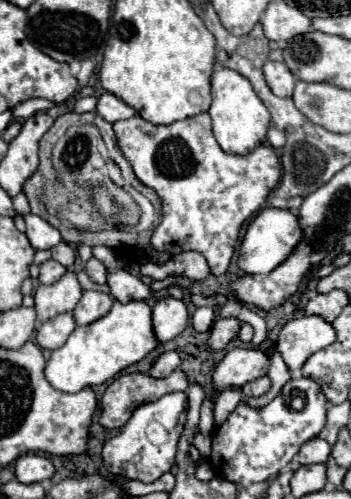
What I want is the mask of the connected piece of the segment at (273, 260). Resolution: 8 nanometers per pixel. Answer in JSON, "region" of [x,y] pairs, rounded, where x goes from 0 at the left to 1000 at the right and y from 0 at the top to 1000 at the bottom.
{"region":[[[764,413],[712,445],[695,485],[689,485],[689,497],[684,497],[678,533],[701,549],[764,549],[838,509],[838,501],[860,485],[860,477],[866,477],[866,461],[838,425],[826,425],[821,417]]]}

